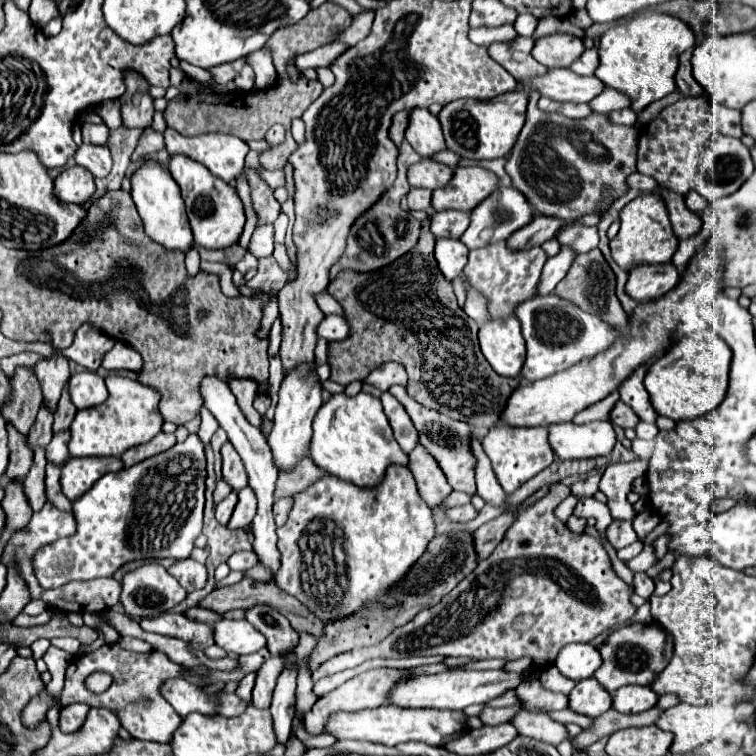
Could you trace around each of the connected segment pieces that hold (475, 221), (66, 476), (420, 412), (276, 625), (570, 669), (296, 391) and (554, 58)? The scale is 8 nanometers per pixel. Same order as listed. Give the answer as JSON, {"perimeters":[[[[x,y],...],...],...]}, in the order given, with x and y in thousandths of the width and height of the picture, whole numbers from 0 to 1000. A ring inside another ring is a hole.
{"perimeters":[[[[659,247],[638,269],[622,279],[622,300],[608,313],[619,329],[635,329],[656,319],[669,319],[680,306],[696,300],[706,290],[706,276],[696,261],[680,247]]],[[[93,604],[79,628],[82,652],[98,663],[111,655],[135,628],[159,623],[161,618],[161,607],[156,604]]],[[[521,509],[513,515],[537,541],[537,546],[542,549],[548,565],[553,567],[553,583],[556,589],[577,607],[579,618],[585,620],[585,626],[590,628],[593,639],[598,642],[601,649],[614,649],[614,652],[622,652],[627,655],[630,652],[630,639],[627,639],[627,620],[630,620],[630,604],[624,602],[624,594],[622,594],[622,583],[627,578],[624,573],[624,565],[619,560],[611,560],[611,557],[603,557],[593,549],[585,549],[574,541],[563,541],[558,538],[556,533],[550,533],[548,528],[540,525],[537,515],[532,509]]],[[[333,803],[333,808],[325,808],[325,819],[352,843],[352,856],[360,866],[389,866],[394,837],[368,808],[357,803]]],[[[754,851],[751,856],[741,858],[733,880],[746,896],[770,901],[786,893],[786,888],[796,880],[796,869],[780,851]]],[[[397,485],[397,491],[386,491],[386,496],[376,499],[370,512],[370,528],[365,536],[362,565],[354,575],[354,589],[360,594],[362,615],[368,623],[386,623],[402,604],[410,599],[410,581],[413,581],[413,554],[426,536],[426,509],[418,496],[418,485]]],[[[730,44],[706,54],[704,73],[709,81],[730,91],[754,89],[770,73],[770,67],[772,67],[770,52],[749,44]]]]}

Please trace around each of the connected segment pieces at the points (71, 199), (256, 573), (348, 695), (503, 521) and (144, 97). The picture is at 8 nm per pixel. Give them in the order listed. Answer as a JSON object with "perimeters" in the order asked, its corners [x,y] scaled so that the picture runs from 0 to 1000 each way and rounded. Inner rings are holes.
{"perimeters":[[[[95,221],[85,224],[74,237],[71,237],[71,253],[74,261],[82,263],[85,269],[101,269],[111,271],[114,266],[122,263],[127,253],[124,234],[111,226],[111,221]]],[[[341,745],[341,747],[333,750],[331,755],[325,755],[323,763],[331,763],[331,766],[336,766],[336,769],[347,769],[347,771],[357,771],[357,769],[360,769],[360,758],[357,758],[354,750],[347,747],[347,745]]],[[[492,885],[492,888],[484,888],[463,901],[458,901],[455,906],[450,906],[447,911],[437,914],[434,919],[423,922],[415,935],[402,946],[402,964],[410,970],[410,972],[426,972],[431,970],[431,956],[434,956],[434,948],[444,940],[479,940],[479,938],[497,938],[503,933],[511,933],[513,930],[513,917],[519,914],[519,909],[532,901],[532,898],[542,898],[545,890],[542,888],[534,888],[534,885]]],[[[669,676],[661,684],[640,692],[635,700],[627,702],[627,713],[630,713],[630,729],[635,734],[635,739],[646,737],[656,721],[667,713],[667,705],[675,700],[677,689],[680,689],[680,676]]],[[[169,99],[167,104],[167,123],[159,128],[161,136],[161,165],[169,171],[177,168],[196,168],[201,163],[204,139],[201,128],[196,126],[196,107],[185,104],[183,99]]]]}

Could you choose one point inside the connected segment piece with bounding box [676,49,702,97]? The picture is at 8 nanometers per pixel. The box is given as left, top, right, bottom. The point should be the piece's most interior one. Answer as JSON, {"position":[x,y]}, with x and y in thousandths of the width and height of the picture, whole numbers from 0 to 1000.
{"position":[907,112]}

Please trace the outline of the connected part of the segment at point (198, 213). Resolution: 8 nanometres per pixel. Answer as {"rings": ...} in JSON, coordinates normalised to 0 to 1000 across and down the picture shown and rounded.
{"rings":[[[238,202],[225,205],[222,226],[241,250],[241,263],[246,269],[246,282],[251,290],[251,300],[257,306],[259,324],[267,324],[275,329],[296,329],[315,321],[325,287],[323,287],[323,274],[312,250],[307,250],[299,239],[280,231],[270,218]]]}

